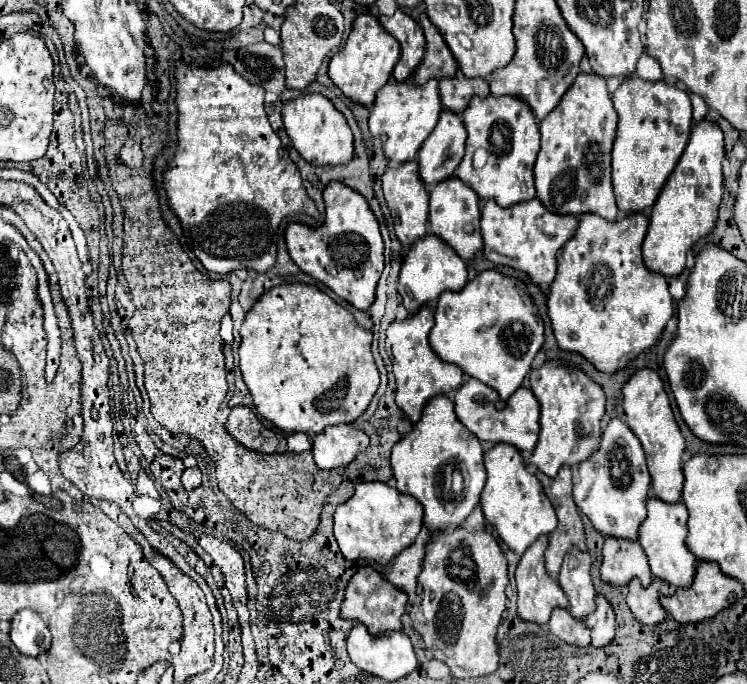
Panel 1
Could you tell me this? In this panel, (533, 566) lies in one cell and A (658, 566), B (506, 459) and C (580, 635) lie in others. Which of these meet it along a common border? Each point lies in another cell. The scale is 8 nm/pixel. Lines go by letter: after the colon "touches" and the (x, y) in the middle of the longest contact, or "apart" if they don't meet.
A: apart
B: touches (533, 542)
C: touches (552, 611)

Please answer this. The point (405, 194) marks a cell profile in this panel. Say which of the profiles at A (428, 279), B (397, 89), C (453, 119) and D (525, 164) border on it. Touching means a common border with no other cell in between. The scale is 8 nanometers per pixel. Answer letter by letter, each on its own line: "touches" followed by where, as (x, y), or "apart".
A: touches (417, 240)
B: touches (405, 162)
C: touches (419, 175)
D: apart

